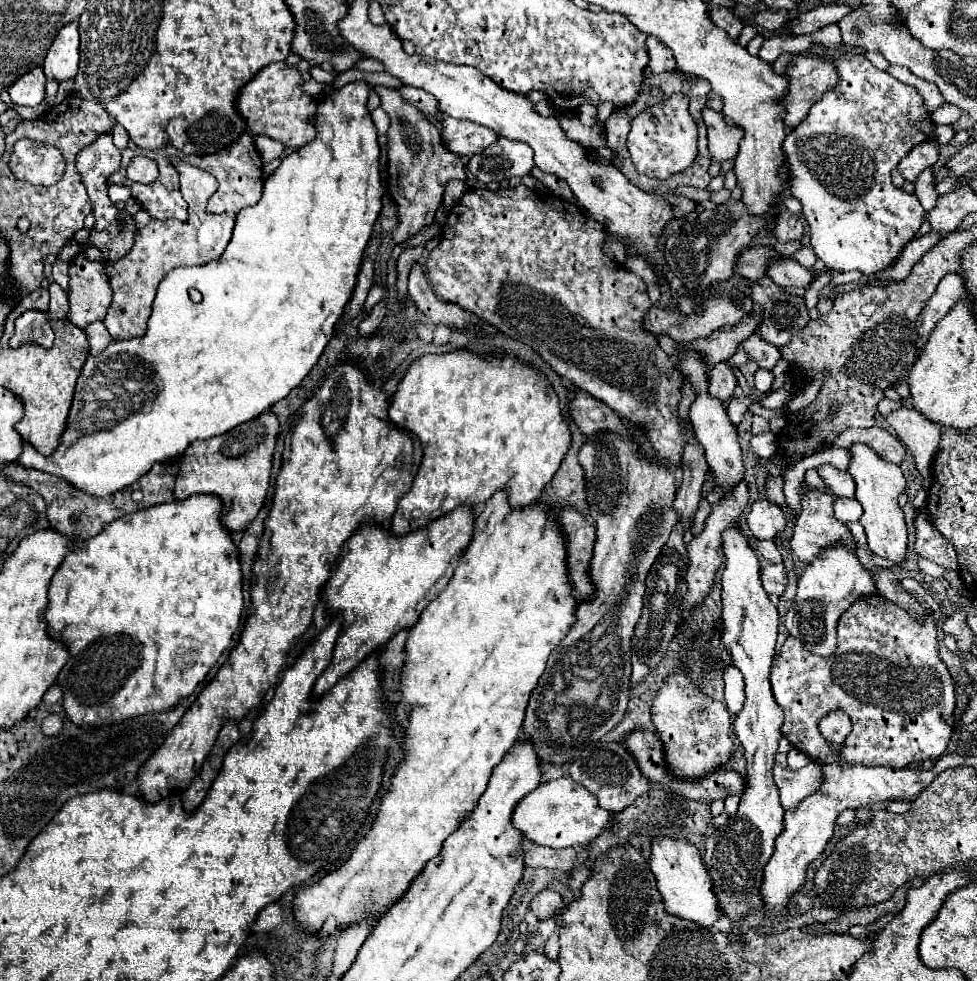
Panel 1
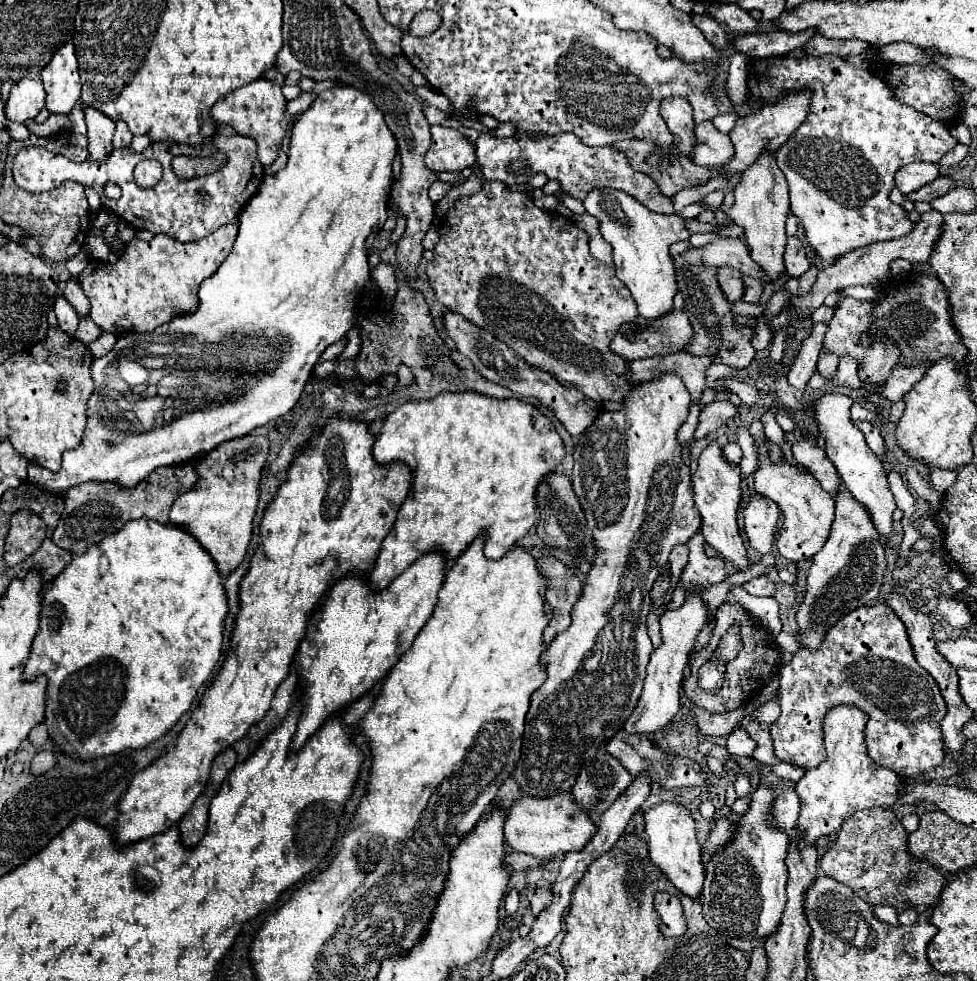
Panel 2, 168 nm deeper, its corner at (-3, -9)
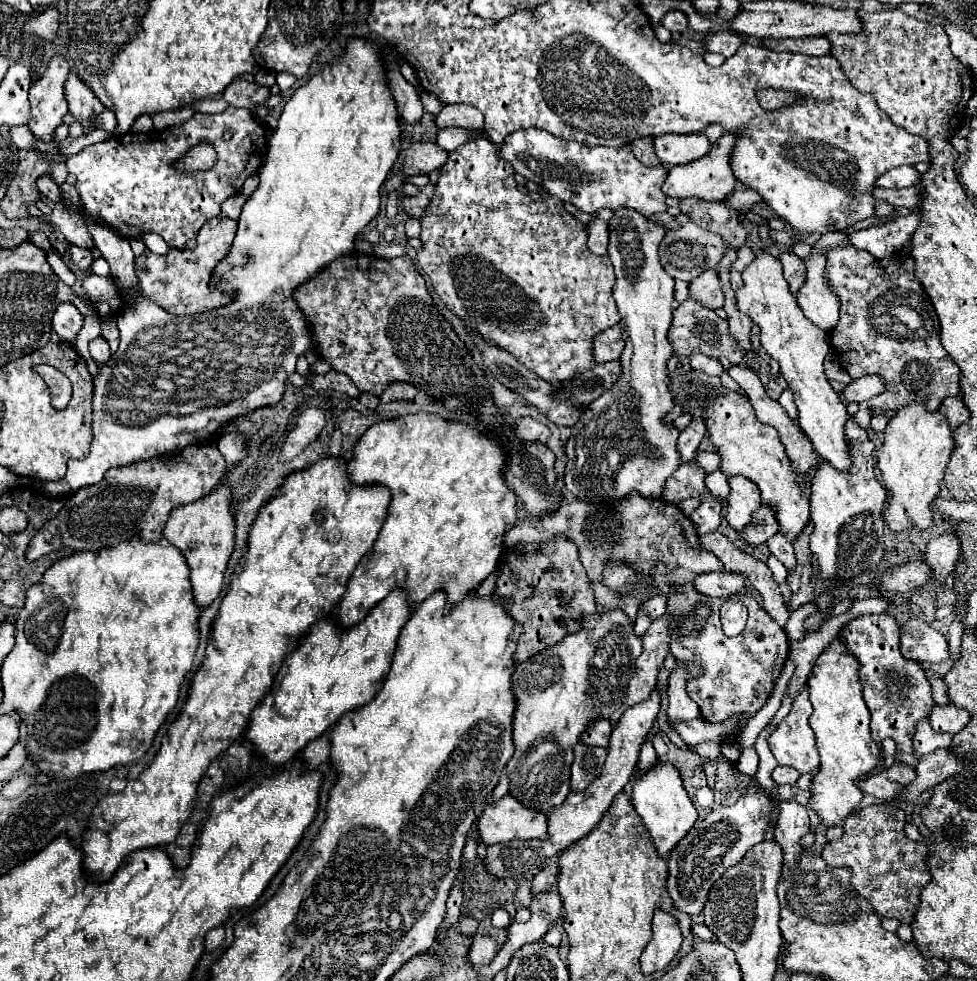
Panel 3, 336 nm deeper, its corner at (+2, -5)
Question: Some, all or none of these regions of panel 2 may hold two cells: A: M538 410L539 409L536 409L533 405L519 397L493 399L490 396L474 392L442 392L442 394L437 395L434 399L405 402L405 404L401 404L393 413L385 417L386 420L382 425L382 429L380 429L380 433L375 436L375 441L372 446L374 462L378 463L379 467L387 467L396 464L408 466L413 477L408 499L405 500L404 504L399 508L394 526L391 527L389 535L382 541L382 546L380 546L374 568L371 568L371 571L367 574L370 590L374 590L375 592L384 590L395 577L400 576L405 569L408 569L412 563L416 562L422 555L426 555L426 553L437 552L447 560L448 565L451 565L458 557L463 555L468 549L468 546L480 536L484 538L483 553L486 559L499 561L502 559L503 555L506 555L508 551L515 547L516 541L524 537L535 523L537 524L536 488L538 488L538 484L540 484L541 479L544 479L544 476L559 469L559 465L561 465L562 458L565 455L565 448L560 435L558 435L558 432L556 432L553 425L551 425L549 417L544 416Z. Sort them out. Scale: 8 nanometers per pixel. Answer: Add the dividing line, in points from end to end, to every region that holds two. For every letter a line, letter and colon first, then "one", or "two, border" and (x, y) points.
A: one

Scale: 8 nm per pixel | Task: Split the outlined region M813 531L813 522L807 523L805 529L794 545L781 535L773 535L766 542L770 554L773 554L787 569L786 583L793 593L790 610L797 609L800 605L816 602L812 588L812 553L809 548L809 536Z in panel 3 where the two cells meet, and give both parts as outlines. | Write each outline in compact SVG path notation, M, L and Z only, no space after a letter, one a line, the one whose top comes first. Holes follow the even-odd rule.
M813 522L807 523L805 529L794 543L797 565L793 573L788 574L786 583L793 593L790 603L790 610L797 609L800 605L816 602L814 589L812 588L812 553L809 548L809 536L813 531Z
M773 535L773 538L766 542L770 554L773 554L787 569L788 574L793 573L795 565L797 565L797 557L795 555L794 546L781 535Z

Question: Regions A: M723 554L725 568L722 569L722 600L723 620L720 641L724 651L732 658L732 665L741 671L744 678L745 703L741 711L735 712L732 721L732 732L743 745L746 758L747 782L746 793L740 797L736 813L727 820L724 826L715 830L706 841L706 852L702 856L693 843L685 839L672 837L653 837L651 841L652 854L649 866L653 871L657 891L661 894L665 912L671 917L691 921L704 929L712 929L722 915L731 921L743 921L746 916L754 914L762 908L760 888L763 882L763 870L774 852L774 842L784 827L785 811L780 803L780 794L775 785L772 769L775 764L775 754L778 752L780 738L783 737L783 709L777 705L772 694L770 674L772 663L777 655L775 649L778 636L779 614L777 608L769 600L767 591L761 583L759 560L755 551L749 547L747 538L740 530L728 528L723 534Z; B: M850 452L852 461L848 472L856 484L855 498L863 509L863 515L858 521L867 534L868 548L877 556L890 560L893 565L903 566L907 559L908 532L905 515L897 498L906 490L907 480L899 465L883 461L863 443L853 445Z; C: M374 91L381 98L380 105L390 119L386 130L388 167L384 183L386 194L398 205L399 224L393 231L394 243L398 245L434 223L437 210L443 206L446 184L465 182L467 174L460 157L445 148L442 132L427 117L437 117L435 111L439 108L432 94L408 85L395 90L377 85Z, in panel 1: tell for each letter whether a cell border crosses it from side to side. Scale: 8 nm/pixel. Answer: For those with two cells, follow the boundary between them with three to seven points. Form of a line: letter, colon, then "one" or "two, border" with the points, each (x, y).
A: two, border (702, 856), (701, 859), (713, 879), (713, 889), (721, 905), (722, 914)
B: one
C: two, border (397, 89), (397, 93), (405, 101), (412, 104), (426, 116)

